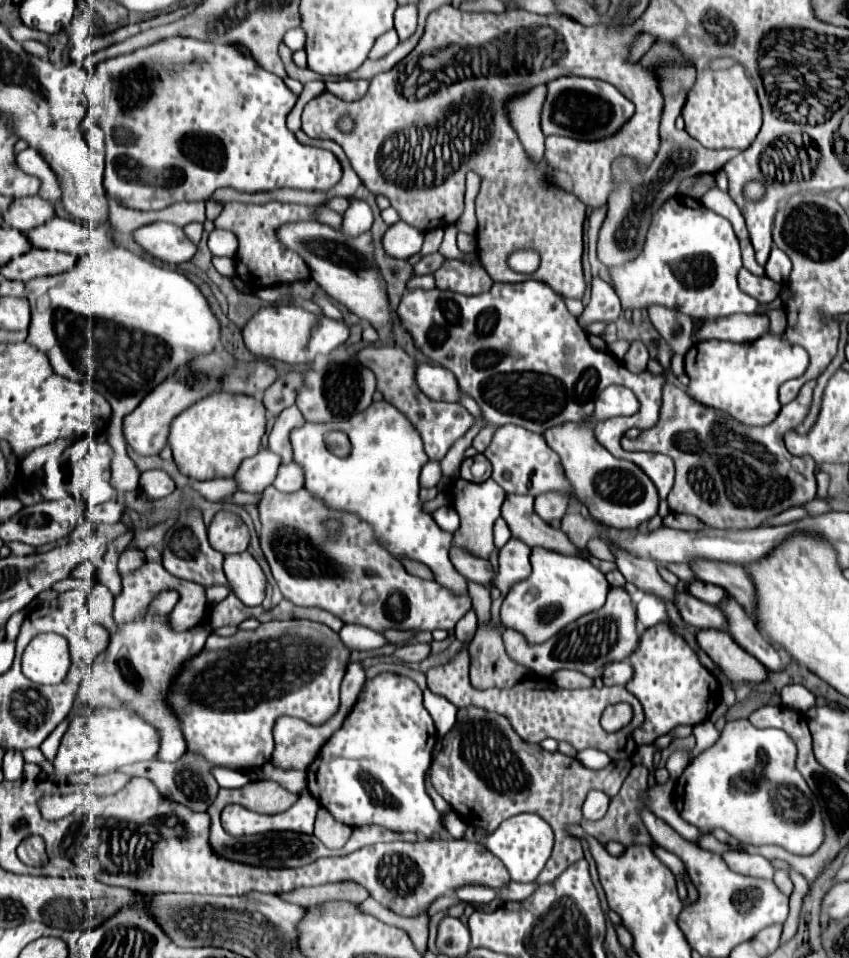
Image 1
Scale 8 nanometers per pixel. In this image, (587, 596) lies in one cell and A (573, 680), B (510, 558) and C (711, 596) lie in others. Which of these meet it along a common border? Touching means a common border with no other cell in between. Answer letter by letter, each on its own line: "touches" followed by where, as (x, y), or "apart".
A: apart
B: touches (525, 577)
C: apart

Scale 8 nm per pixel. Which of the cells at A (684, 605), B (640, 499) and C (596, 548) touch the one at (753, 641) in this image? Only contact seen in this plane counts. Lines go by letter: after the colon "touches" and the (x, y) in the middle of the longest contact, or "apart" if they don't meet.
A: touches (724, 616)
B: apart
C: apart

